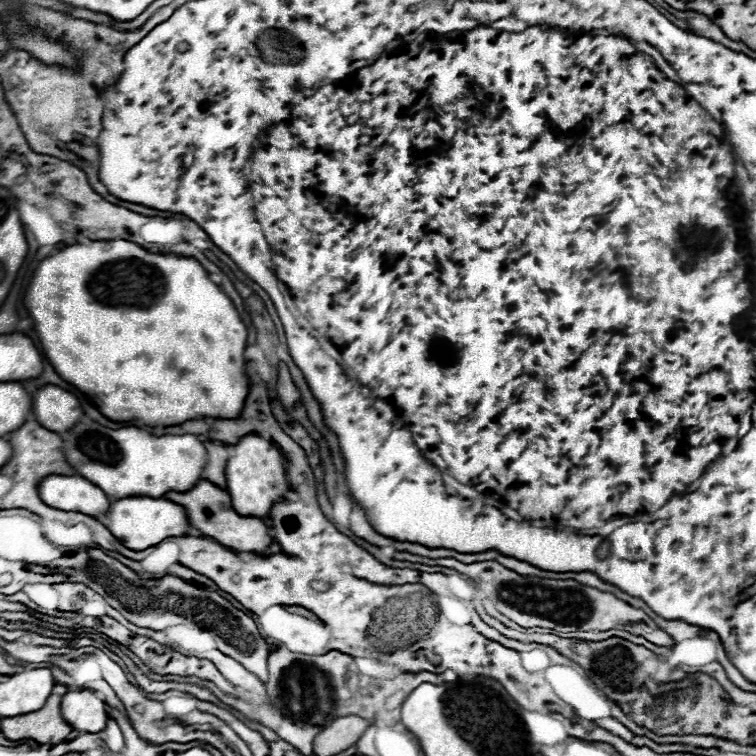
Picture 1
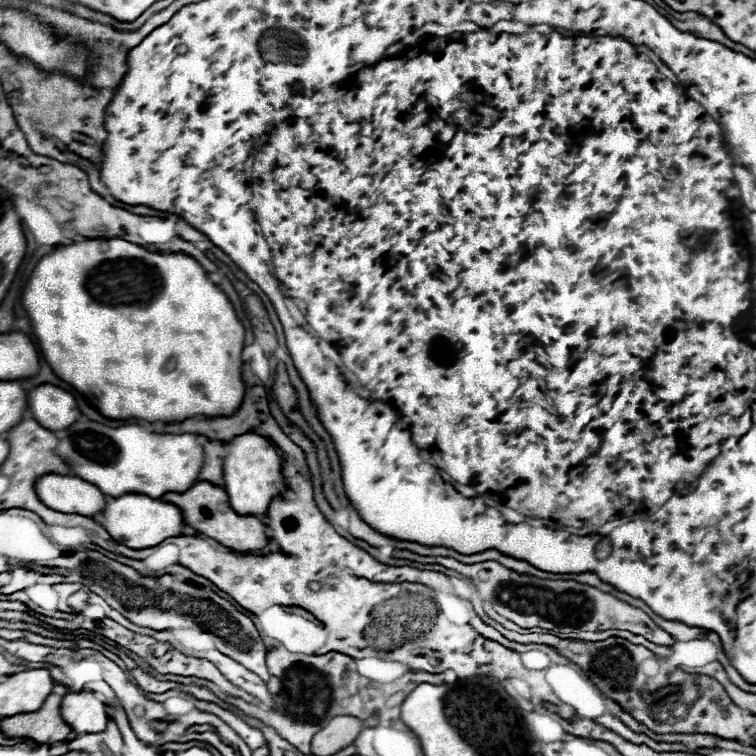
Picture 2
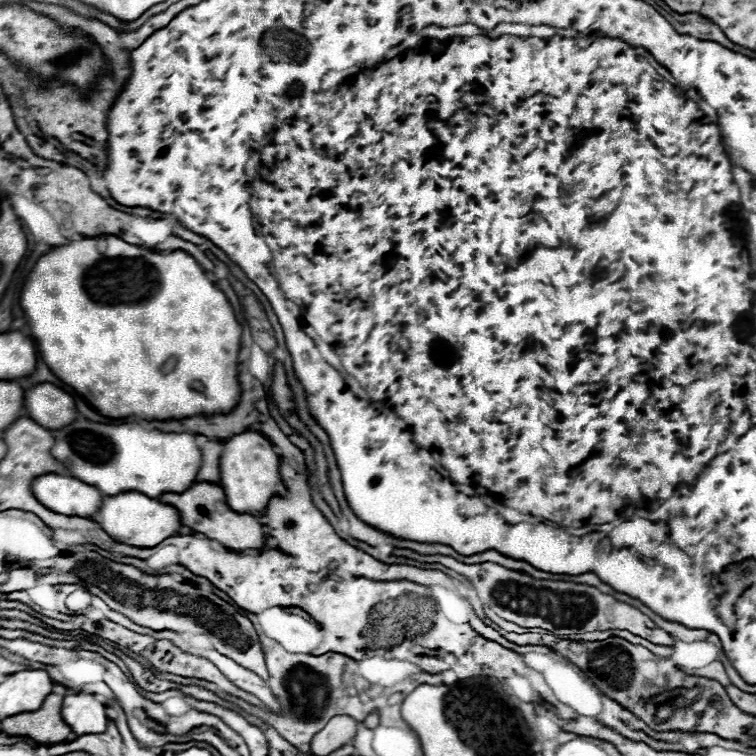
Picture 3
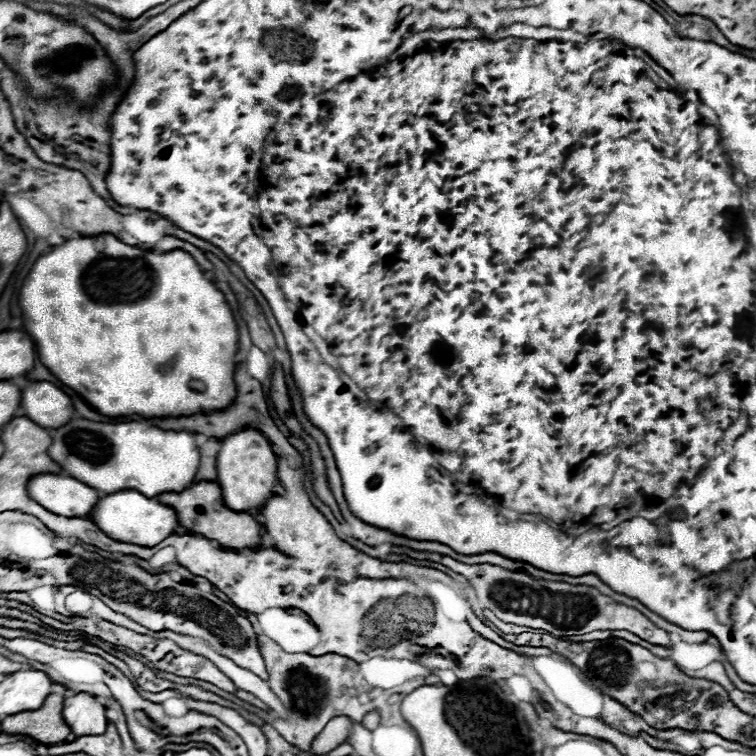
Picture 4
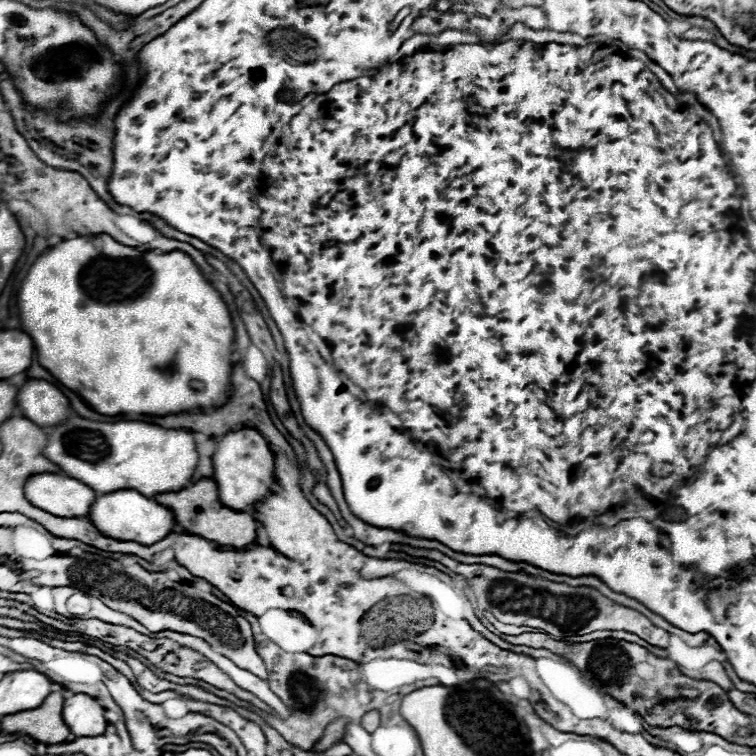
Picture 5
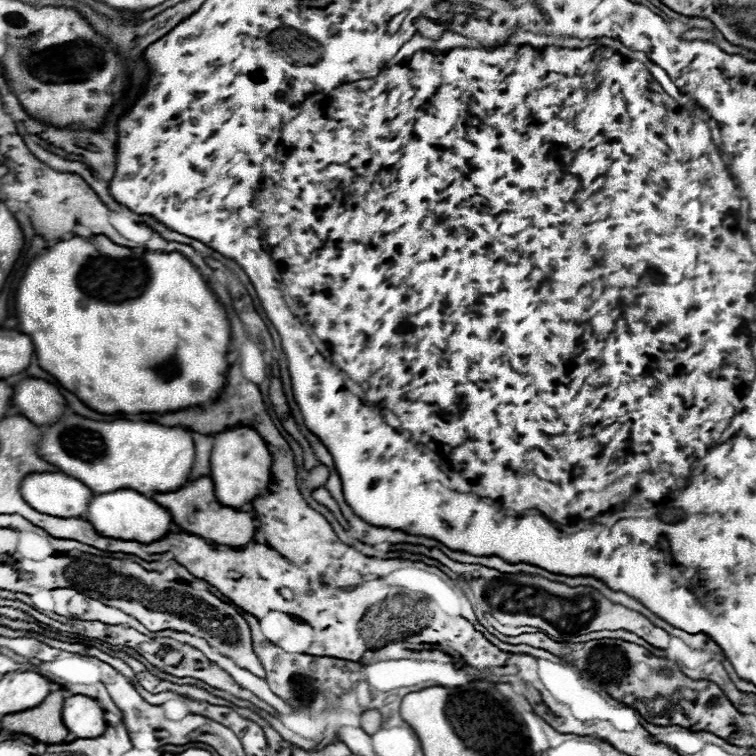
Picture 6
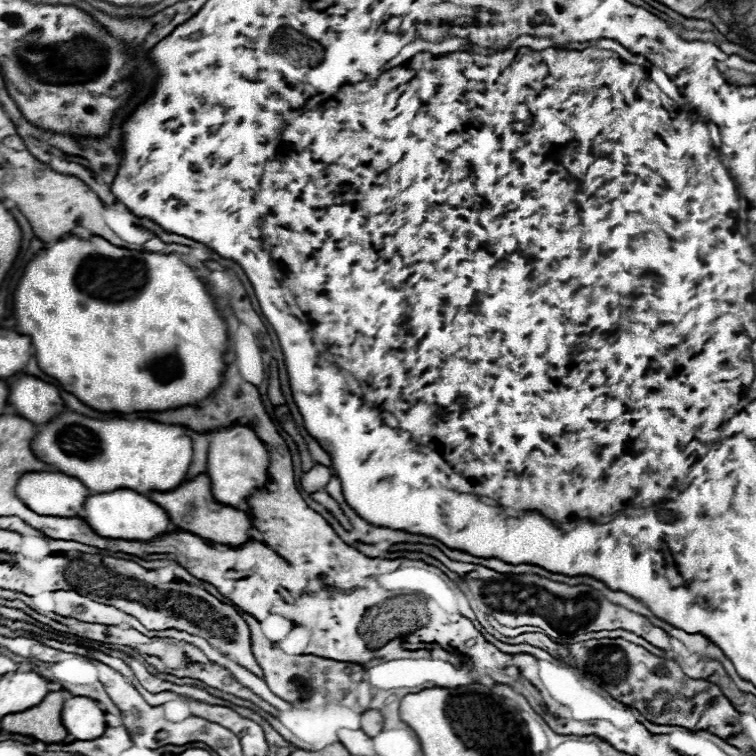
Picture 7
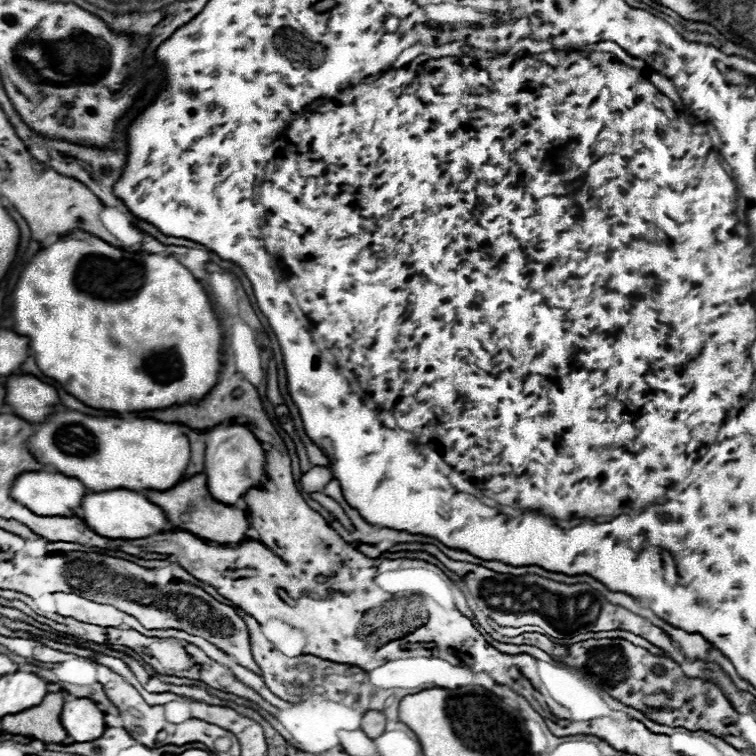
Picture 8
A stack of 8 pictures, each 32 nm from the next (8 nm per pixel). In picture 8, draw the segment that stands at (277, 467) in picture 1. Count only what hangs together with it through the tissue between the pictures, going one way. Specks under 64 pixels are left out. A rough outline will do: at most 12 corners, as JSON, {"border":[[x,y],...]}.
{"border":[[244,426],[206,432],[210,494],[234,506],[266,476],[266,452]]}

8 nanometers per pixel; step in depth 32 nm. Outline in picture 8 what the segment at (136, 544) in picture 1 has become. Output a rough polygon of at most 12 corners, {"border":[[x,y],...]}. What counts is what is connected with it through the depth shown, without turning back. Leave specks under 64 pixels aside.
{"border":[[134,490],[88,492],[82,520],[100,536],[168,530],[162,508]]}

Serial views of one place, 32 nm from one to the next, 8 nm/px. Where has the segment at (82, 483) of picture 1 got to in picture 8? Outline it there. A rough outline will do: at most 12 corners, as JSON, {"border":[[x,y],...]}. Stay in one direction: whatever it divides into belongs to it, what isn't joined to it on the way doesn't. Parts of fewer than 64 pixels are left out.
{"border":[[24,472],[12,496],[38,516],[76,516],[84,484]]}

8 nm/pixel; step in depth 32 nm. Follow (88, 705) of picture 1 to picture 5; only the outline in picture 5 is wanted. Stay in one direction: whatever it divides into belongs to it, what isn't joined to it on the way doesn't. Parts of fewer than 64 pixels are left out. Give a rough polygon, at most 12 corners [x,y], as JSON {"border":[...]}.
{"border":[[88,694],[66,698],[62,718],[74,736],[100,736],[104,708]]}

